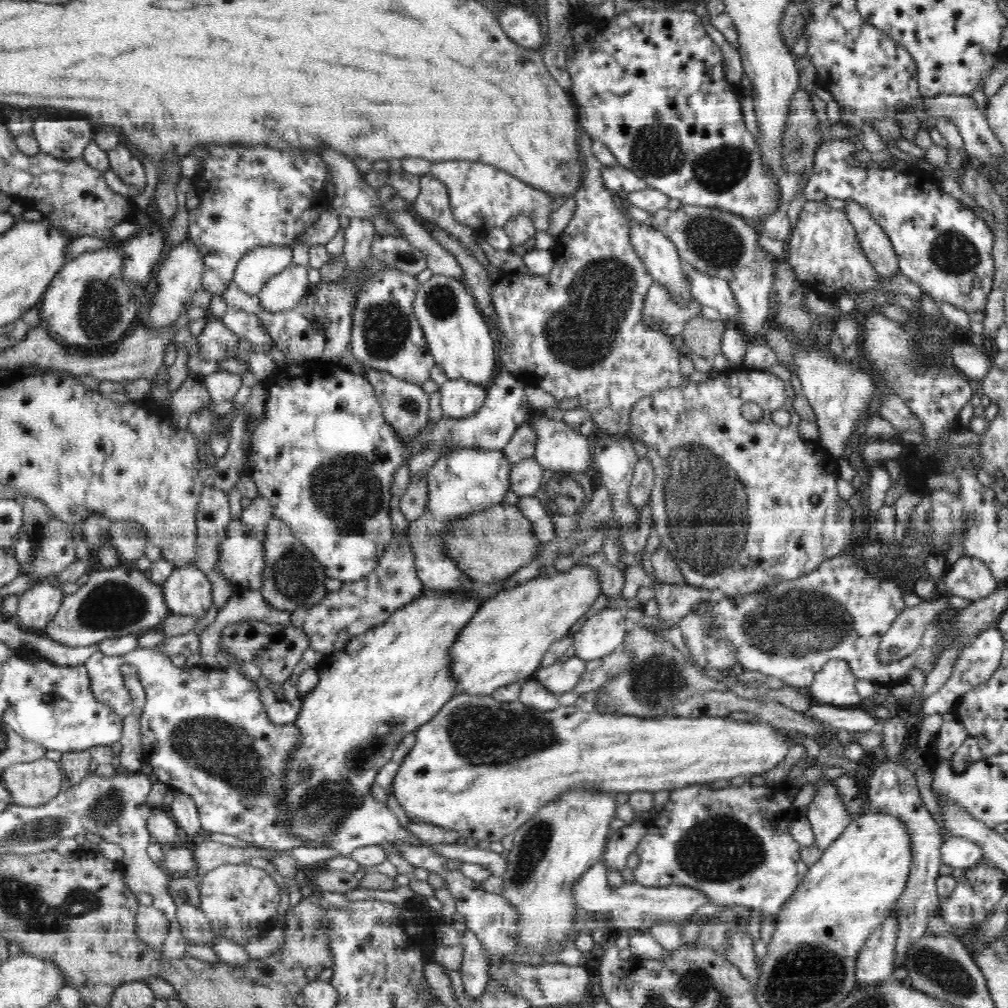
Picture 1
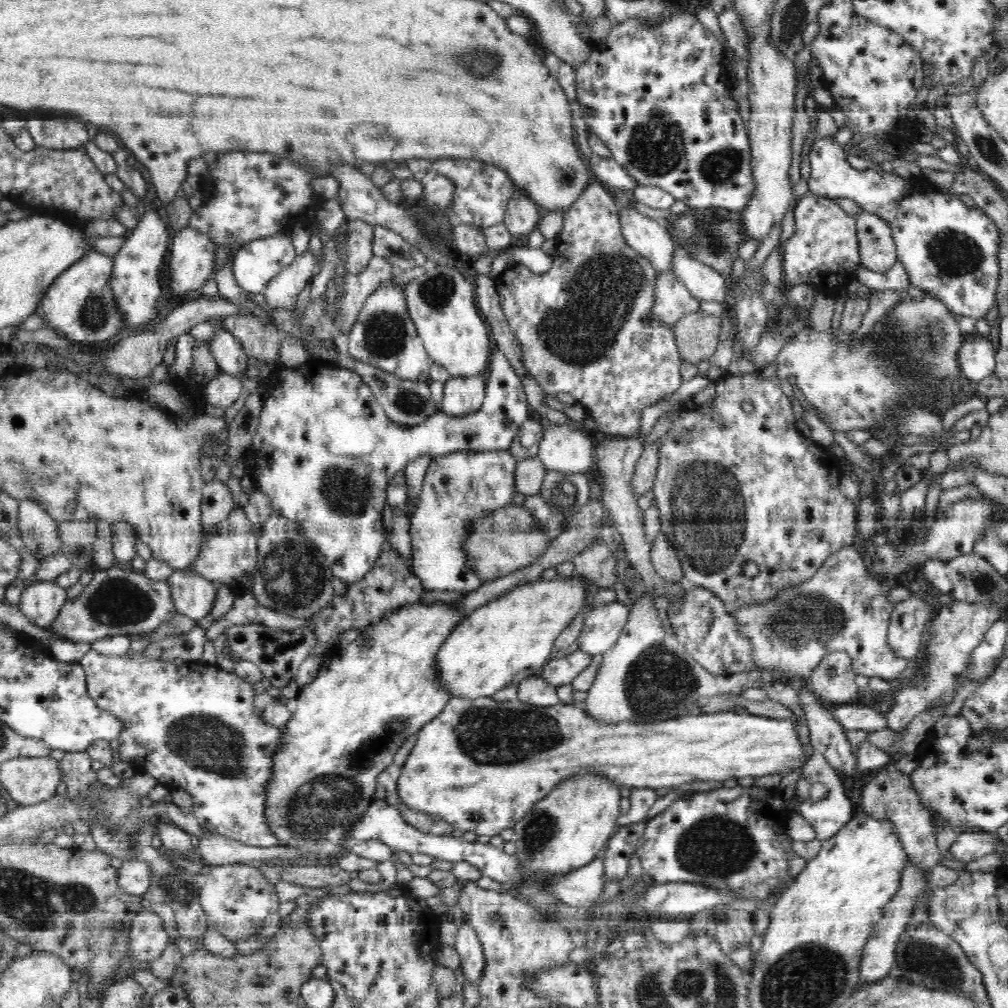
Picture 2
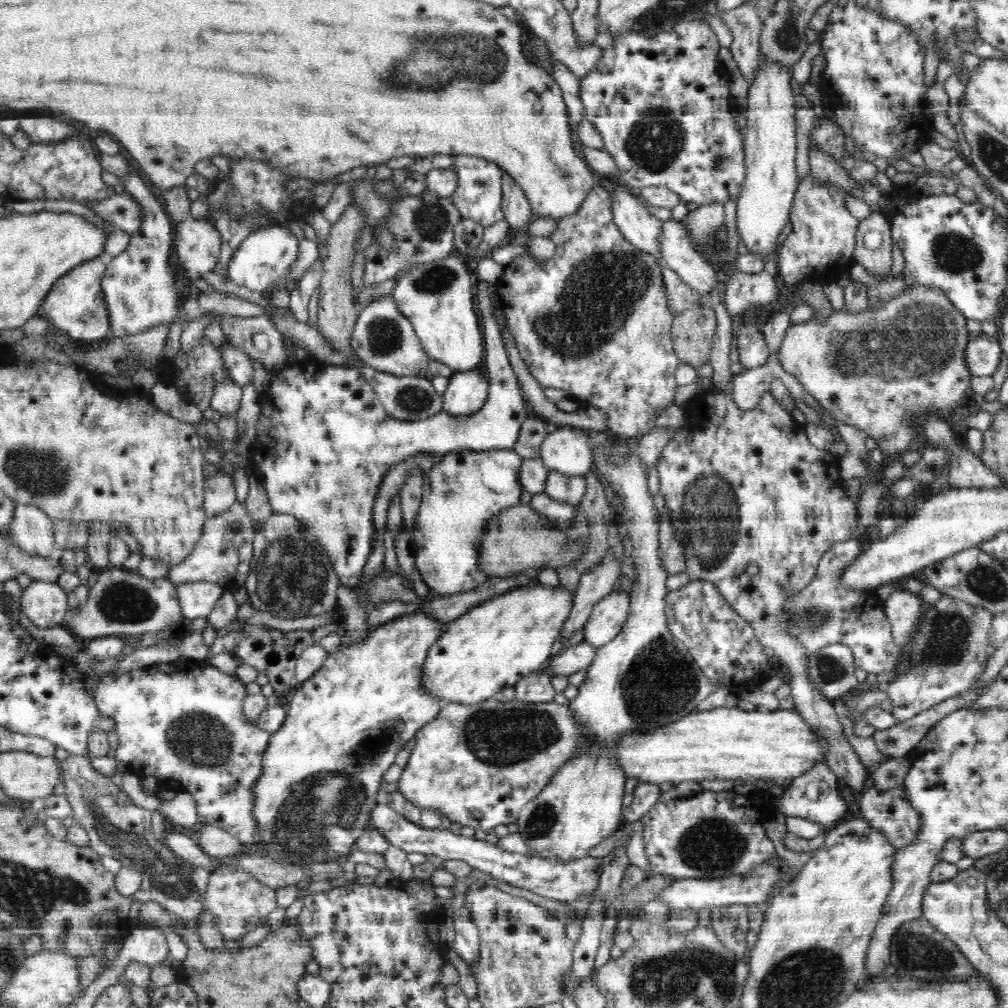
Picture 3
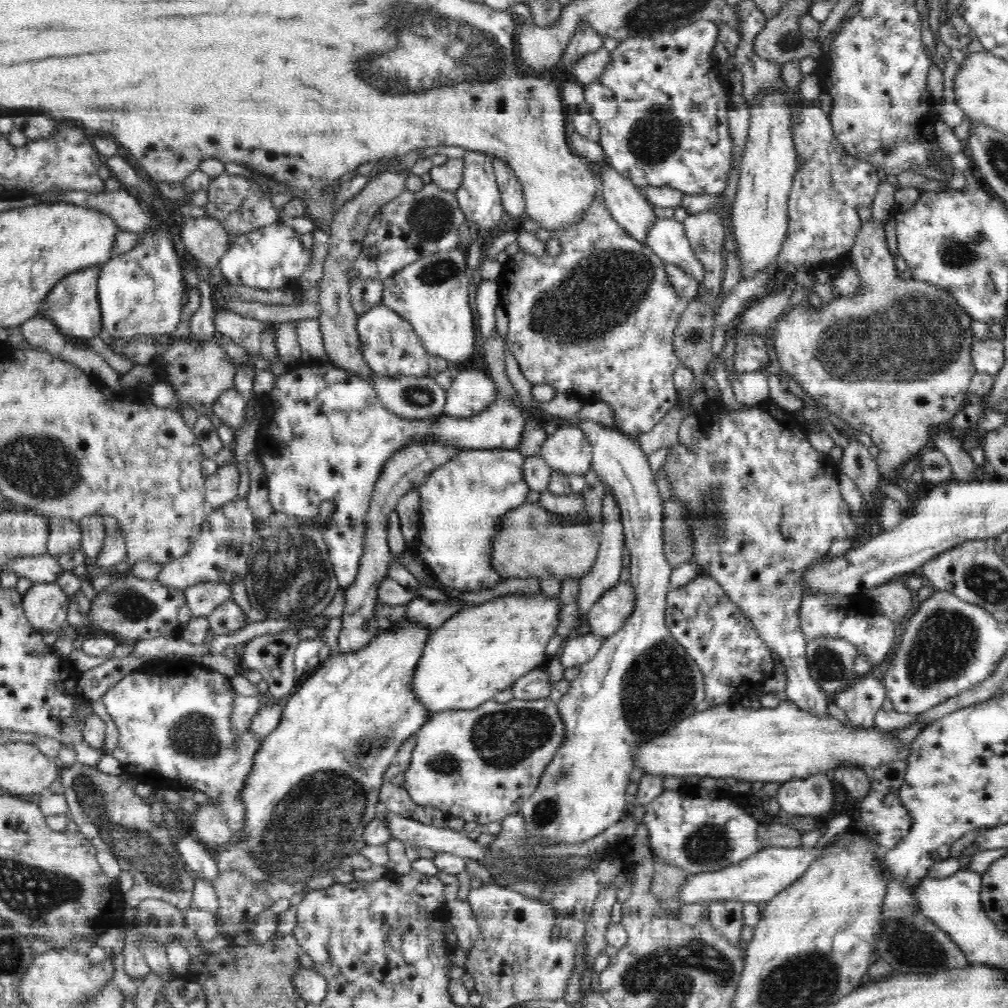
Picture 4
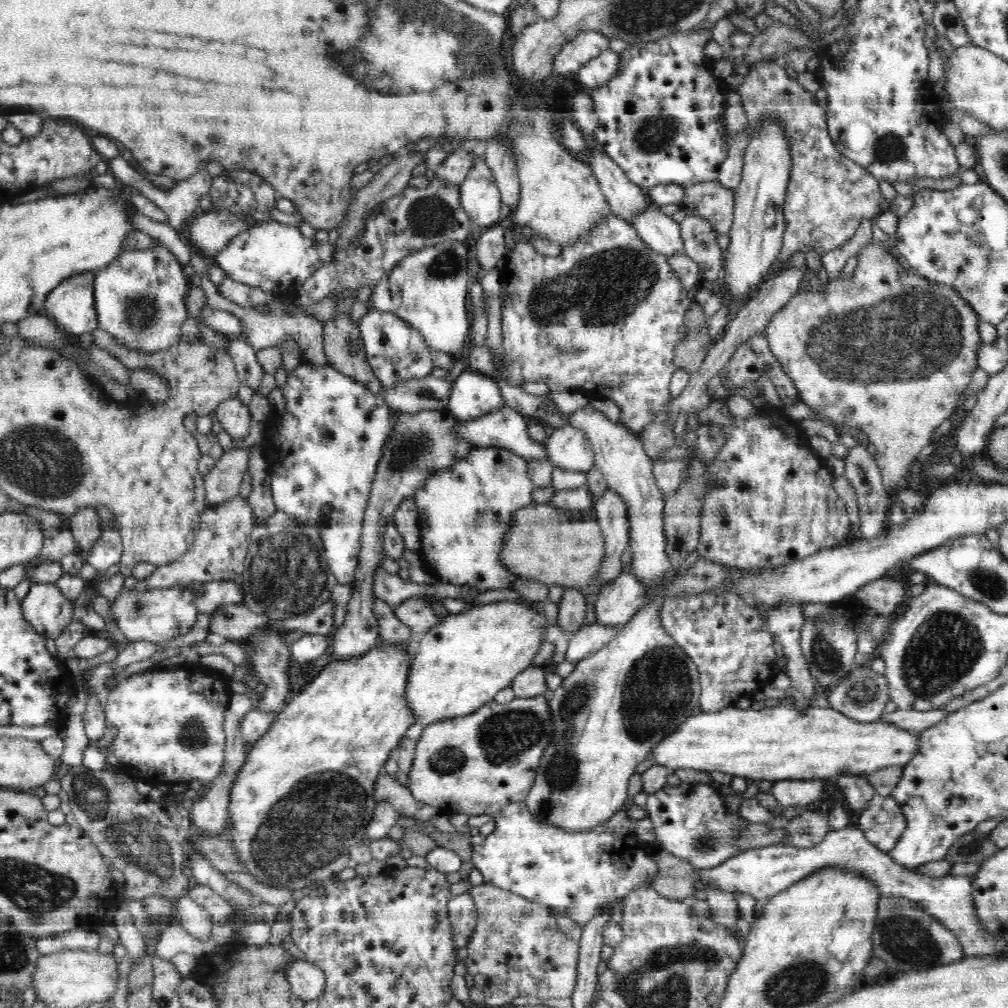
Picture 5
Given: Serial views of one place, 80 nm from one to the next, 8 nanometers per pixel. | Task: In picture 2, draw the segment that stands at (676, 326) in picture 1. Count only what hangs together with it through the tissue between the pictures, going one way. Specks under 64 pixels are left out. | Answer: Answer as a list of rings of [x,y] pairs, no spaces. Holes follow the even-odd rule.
[[[674,271],[657,273],[651,320],[662,321],[673,330],[676,321],[696,312],[699,306],[700,301],[676,278]]]

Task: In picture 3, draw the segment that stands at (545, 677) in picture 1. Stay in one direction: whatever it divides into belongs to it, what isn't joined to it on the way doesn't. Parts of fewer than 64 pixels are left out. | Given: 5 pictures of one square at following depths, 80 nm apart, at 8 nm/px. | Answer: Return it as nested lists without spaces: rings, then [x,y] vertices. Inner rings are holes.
[[[582,640],[575,646],[566,644],[561,653],[551,656],[543,671],[551,678],[556,675],[572,676],[574,672],[586,670],[594,662],[597,650]]]

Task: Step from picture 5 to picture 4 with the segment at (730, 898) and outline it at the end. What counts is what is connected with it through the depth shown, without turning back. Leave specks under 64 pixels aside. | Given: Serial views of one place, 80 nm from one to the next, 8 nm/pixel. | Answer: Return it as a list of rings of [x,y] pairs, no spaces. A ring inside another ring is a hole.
[[[712,901],[709,904],[710,922],[716,931],[722,933],[732,945],[736,946],[744,944],[740,939],[742,926],[745,925],[742,910],[742,901]]]

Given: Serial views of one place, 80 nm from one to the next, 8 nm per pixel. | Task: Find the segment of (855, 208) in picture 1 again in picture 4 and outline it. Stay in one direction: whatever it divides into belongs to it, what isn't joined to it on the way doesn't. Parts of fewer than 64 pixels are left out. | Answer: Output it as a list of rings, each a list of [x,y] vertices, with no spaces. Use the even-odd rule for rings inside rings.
[[[873,219],[862,224],[862,228],[860,228],[860,232],[858,232],[856,240],[854,240],[854,246],[851,248],[848,258],[852,261],[854,267],[858,270],[858,276],[860,276],[860,291],[858,294],[846,297],[836,293],[828,304],[823,303],[818,308],[813,306],[806,308],[806,306],[799,303],[777,319],[776,335],[773,341],[776,358],[778,358],[781,370],[792,376],[800,384],[800,388],[814,402],[820,402],[828,412],[832,412],[834,416],[837,416],[846,424],[854,426],[855,430],[868,434],[879,449],[876,458],[879,473],[891,482],[897,482],[899,477],[896,470],[902,468],[910,460],[915,459],[914,455],[918,454],[928,444],[933,430],[936,427],[946,425],[955,416],[956,412],[964,406],[964,396],[966,396],[967,388],[972,377],[977,372],[974,363],[972,363],[972,353],[970,353],[972,342],[975,340],[970,325],[973,318],[964,311],[964,308],[958,305],[956,299],[945,288],[914,278],[903,280],[900,277],[901,266],[888,250],[883,224],[884,222]]]

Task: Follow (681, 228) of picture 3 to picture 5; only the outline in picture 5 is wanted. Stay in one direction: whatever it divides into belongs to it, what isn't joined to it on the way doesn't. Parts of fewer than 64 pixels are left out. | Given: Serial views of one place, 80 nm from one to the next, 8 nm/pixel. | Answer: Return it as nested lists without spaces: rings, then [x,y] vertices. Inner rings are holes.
[[[649,201],[643,211],[636,213],[631,225],[646,245],[666,258],[674,253],[684,253],[679,223],[660,212],[654,203]]]

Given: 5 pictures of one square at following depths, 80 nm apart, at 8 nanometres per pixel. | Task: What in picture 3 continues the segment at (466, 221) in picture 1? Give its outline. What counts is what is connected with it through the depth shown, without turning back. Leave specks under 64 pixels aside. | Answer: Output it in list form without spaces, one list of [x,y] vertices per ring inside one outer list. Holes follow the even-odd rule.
[[[437,154],[430,157],[433,168],[454,168],[458,173],[459,184],[456,193],[451,197],[456,209],[464,219],[472,219],[483,227],[492,226],[499,220],[504,219],[502,202],[502,178],[501,168],[492,161],[480,157],[469,157],[468,155],[452,156],[449,154]]]

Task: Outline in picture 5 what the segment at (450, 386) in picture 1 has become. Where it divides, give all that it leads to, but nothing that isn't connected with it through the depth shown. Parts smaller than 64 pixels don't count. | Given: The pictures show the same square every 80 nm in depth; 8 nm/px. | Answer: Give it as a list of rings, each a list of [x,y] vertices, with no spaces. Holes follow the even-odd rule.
[[[465,370],[453,380],[448,410],[460,420],[474,420],[506,405],[498,383],[477,371]]]

